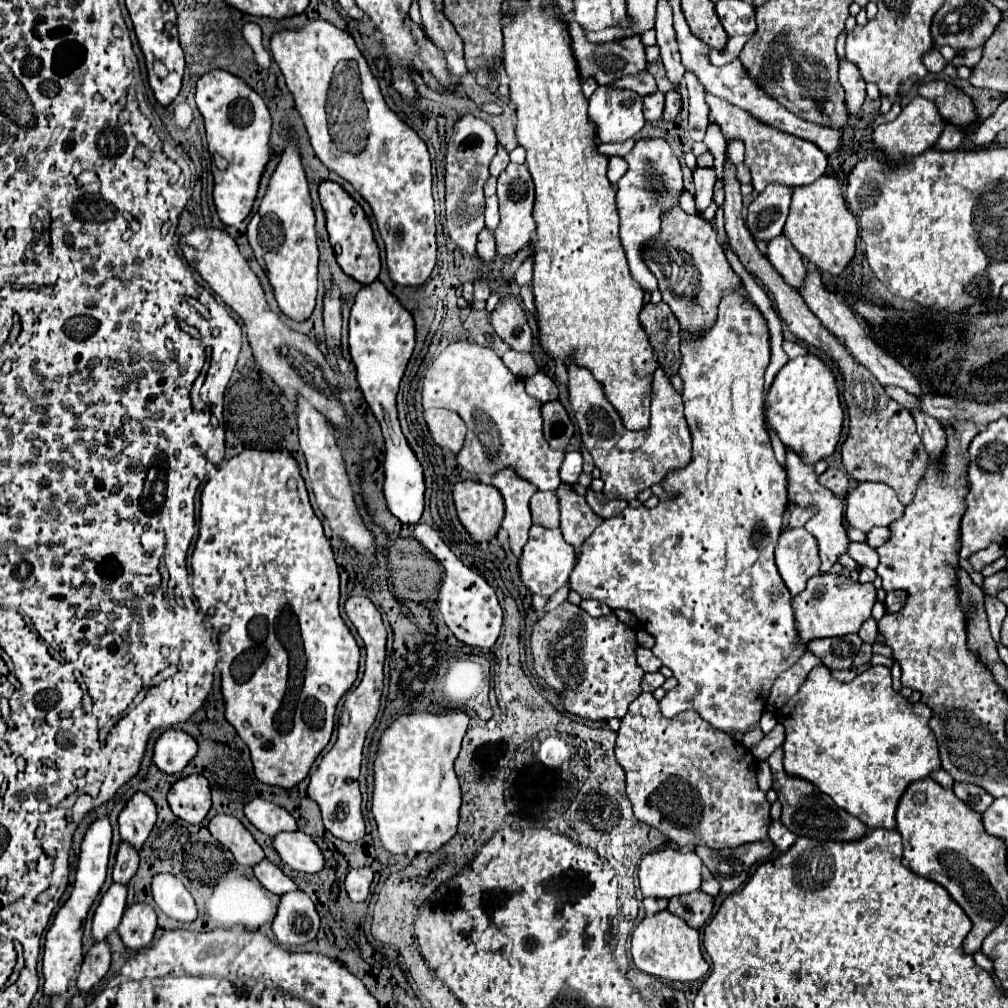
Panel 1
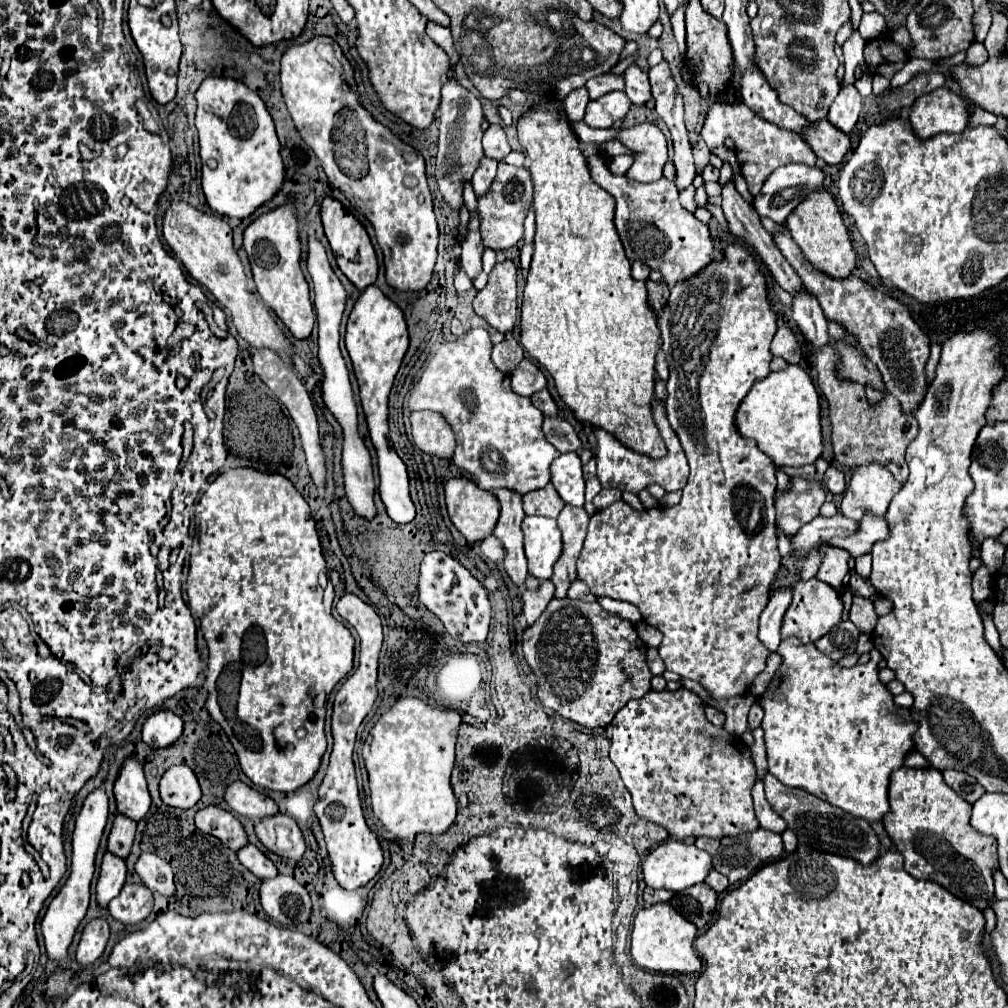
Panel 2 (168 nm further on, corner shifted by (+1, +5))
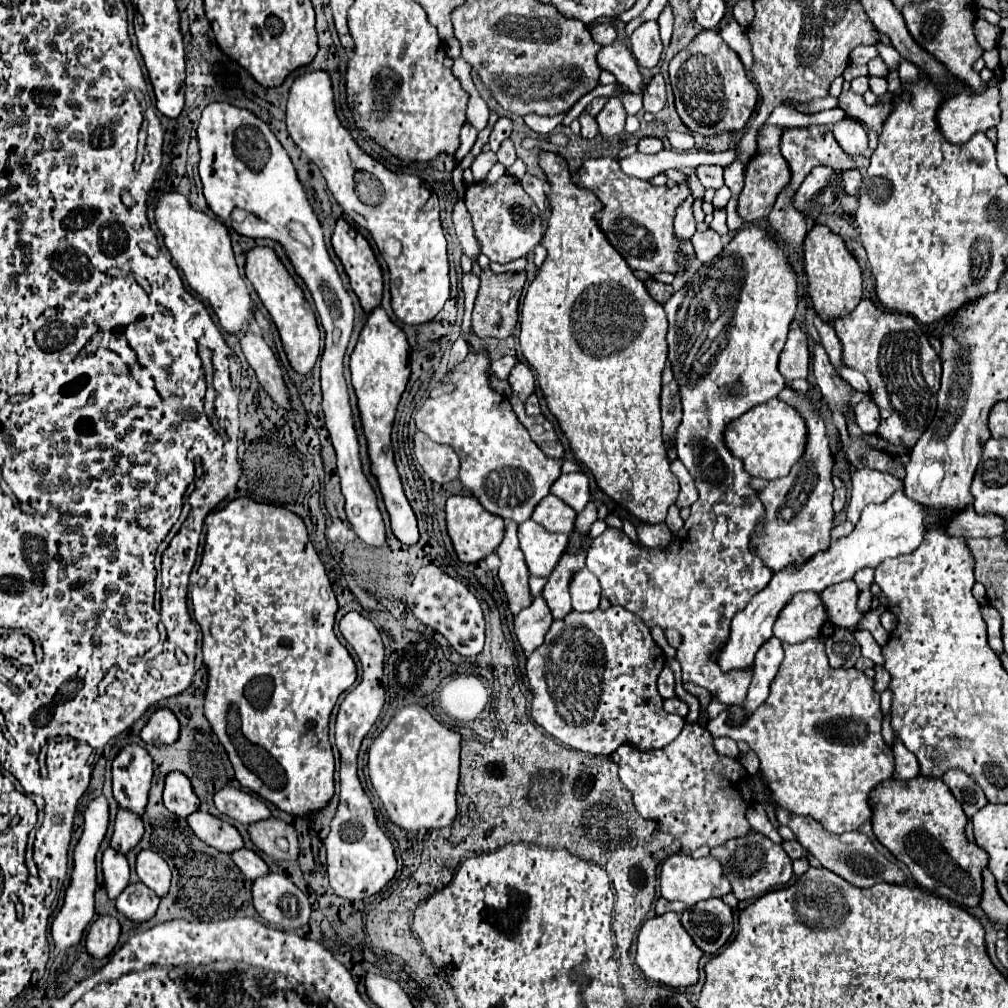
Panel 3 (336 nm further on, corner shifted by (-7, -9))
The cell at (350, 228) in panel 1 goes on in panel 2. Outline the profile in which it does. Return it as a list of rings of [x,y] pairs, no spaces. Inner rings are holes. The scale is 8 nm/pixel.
[[[326,196],[322,202],[322,222],[324,222],[324,230],[326,230],[326,238],[330,242],[330,248],[336,256],[336,262],[340,266],[340,270],[346,274],[346,278],[358,288],[364,290],[366,286],[376,282],[376,274],[378,274],[378,262],[376,262],[376,252],[372,248],[370,236],[364,230],[364,226],[356,220],[356,216],[348,214],[344,204],[334,200],[332,196]]]

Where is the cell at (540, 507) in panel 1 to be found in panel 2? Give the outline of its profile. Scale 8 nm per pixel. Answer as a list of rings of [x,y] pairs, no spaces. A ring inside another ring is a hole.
[[[548,484],[546,488],[524,494],[524,508],[530,516],[556,518],[560,514],[560,510],[564,508],[564,500],[558,496],[556,488],[552,484]]]

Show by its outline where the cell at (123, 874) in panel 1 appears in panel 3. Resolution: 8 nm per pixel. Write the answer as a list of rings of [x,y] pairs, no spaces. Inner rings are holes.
[[[120,808],[116,814],[116,820],[114,820],[114,834],[112,834],[110,846],[114,850],[126,854],[140,842],[142,830],[144,830],[144,824],[138,818],[138,814]]]

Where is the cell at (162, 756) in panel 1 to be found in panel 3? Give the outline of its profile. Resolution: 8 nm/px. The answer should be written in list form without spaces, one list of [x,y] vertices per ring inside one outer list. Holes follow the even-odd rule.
[[[158,708],[146,722],[140,732],[140,738],[146,744],[170,744],[178,738],[180,724],[168,708]]]

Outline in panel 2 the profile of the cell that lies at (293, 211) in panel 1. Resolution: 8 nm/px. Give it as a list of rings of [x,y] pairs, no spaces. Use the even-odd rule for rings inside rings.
[[[290,196],[286,204],[258,216],[244,230],[244,248],[248,252],[254,282],[262,300],[276,312],[276,316],[296,338],[310,336],[314,328],[314,308],[310,302],[310,286],[300,268],[302,248],[296,220],[296,198]]]

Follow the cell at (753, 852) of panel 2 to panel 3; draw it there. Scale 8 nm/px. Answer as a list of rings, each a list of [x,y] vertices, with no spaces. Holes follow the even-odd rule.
[[[750,830],[746,836],[732,838],[730,842],[720,844],[718,848],[712,848],[710,854],[720,860],[724,874],[732,884],[732,892],[738,900],[748,900],[766,894],[774,888],[788,884],[788,880],[792,878],[792,860],[782,850],[782,846],[774,844],[770,838],[756,830]]]

